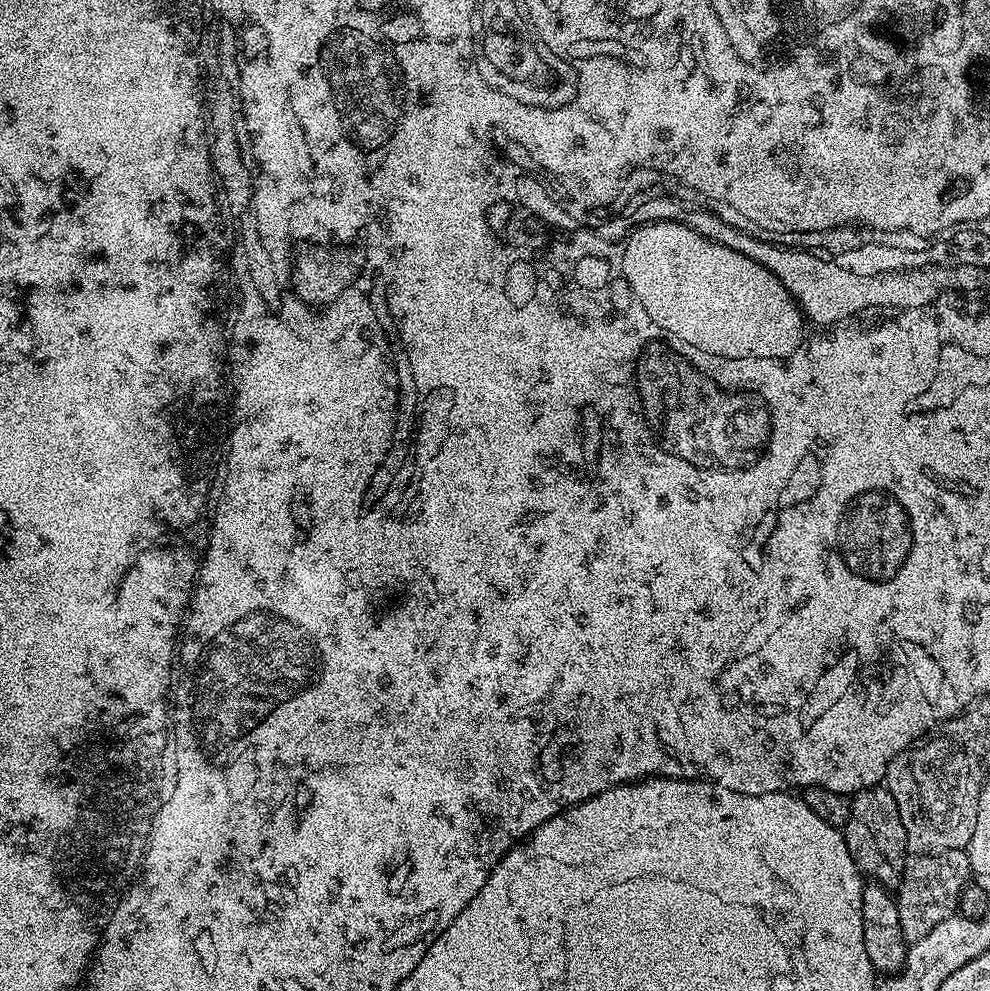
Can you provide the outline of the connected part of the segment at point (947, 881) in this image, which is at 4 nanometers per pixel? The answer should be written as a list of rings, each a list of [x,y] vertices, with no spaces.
[[[951,848],[949,852],[912,854],[904,863],[900,887],[894,895],[898,906],[898,922],[902,922],[904,939],[911,942],[926,938],[938,922],[946,922],[960,907],[962,890],[973,879],[970,858],[963,848]]]

